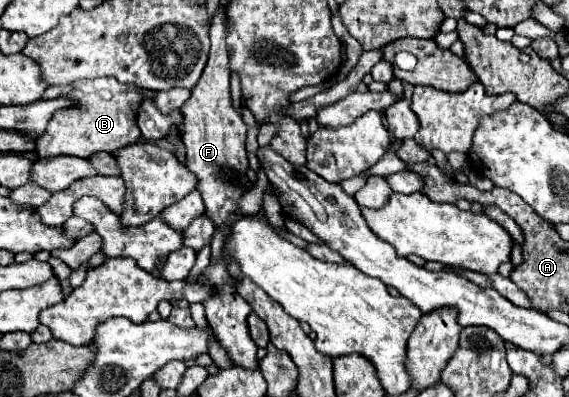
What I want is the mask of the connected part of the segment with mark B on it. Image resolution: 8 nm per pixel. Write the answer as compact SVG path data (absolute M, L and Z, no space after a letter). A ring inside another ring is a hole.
M104 77L94 81L74 81L72 85L74 91L68 97L80 105L70 107L70 111L58 111L58 115L50 119L46 135L36 141L34 153L38 159L52 159L58 155L76 155L88 159L100 151L114 155L118 149L140 139L140 131L134 123L134 113L144 97L138 93L138 89L134 89L134 85L124 85L116 79Z

